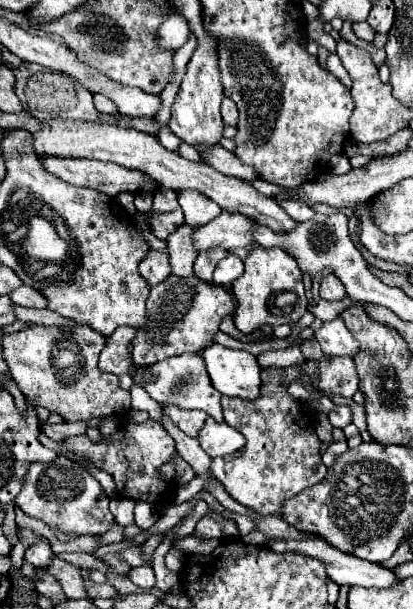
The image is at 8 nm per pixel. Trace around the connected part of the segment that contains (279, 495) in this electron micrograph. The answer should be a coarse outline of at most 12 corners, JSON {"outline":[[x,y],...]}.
{"outline":[[263,368],[259,398],[221,398],[243,450],[213,458],[259,516],[319,484],[315,420]]}

